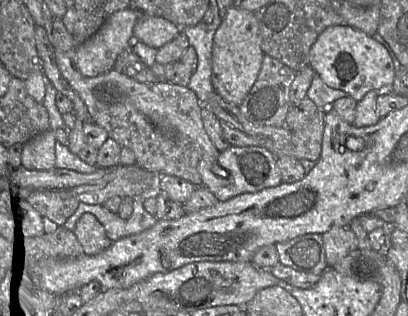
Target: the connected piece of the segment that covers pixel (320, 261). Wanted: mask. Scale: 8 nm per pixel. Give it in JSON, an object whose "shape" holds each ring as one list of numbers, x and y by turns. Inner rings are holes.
{"shape":[[304,234,275,246,279,262,284,266,317,275,328,268,321,234]]}

